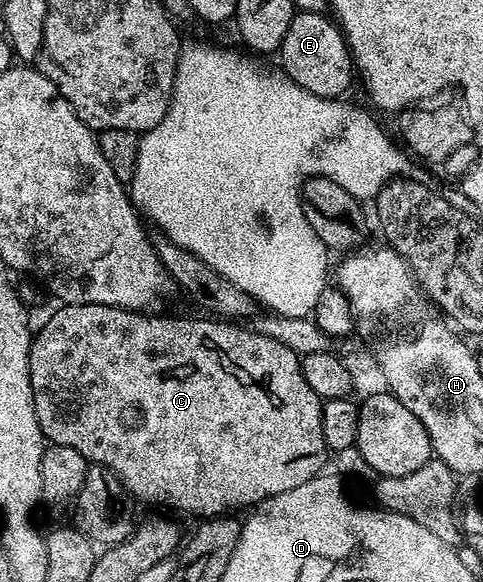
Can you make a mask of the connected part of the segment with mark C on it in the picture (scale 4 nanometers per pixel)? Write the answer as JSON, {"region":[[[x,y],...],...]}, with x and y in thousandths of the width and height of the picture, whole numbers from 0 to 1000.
{"region":[[[133,522],[122,529],[126,533],[112,534],[93,550],[91,562],[85,567],[72,569],[62,598],[62,667],[70,667],[70,708],[79,708],[79,729],[87,735],[93,754],[106,765],[153,770],[161,777],[170,777],[170,784],[182,789],[184,796],[215,801],[228,811],[236,811],[244,818],[244,825],[265,840],[275,857],[290,861],[292,856],[294,861],[308,863],[315,869],[350,869],[352,875],[375,876],[381,883],[408,883],[408,892],[424,893],[445,890],[449,885],[489,880],[495,869],[528,873],[559,852],[576,852],[576,845],[600,845],[600,838],[617,838],[617,832],[634,832],[634,825],[658,820],[673,806],[671,792],[679,785],[683,787],[683,775],[667,742],[671,691],[650,674],[650,667],[642,667],[642,660],[634,660],[634,646],[625,646],[623,610],[609,607],[600,598],[592,598],[592,591],[576,591],[576,584],[567,584],[559,577],[542,577],[532,567],[524,567],[511,558],[491,557],[480,550],[441,550],[431,543],[414,543],[422,546],[329,546],[323,536],[255,533],[242,526],[213,526],[211,522]]]}

